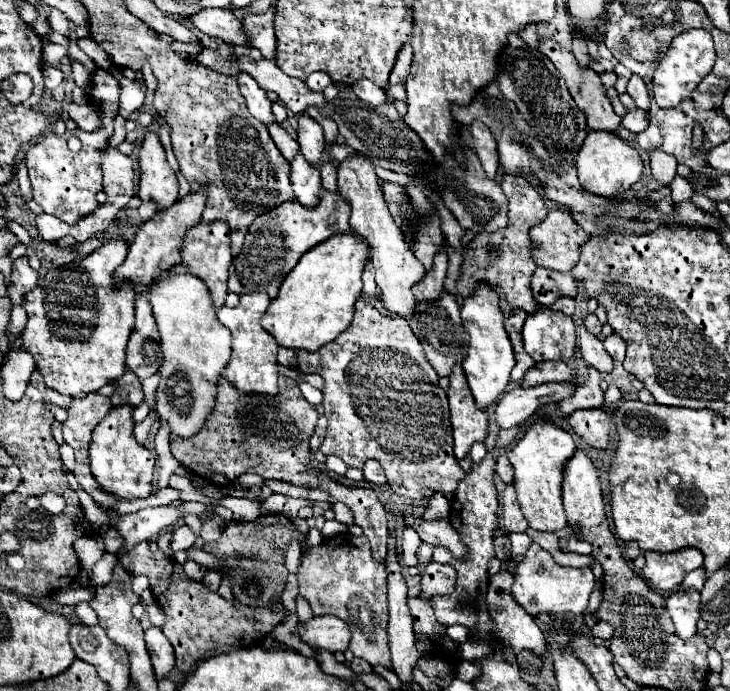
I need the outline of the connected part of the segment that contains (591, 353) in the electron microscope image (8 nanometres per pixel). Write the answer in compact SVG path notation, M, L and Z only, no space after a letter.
M577 328L577 344L585 362L589 362L599 372L613 370L613 358L603 350L603 342L597 340L587 328Z

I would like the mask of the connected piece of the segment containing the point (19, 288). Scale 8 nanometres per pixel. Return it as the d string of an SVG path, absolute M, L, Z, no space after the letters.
M21 256L13 262L13 294L9 294L13 304L23 304L23 296L21 292L29 292L35 288L37 284L37 272L29 266L27 256Z

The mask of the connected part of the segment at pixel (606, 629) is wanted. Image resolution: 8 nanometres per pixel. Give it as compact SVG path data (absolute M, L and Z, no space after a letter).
M599 621L596 626L591 629L591 633L594 637L611 639L614 634L614 628L607 622Z

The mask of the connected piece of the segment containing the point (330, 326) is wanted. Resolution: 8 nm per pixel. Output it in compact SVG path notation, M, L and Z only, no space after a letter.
M355 234L331 236L323 244L311 248L303 260L283 280L277 298L261 318L261 326L283 348L315 352L323 344L333 342L345 332L353 320L355 302L361 296L361 272L369 258L369 248Z

